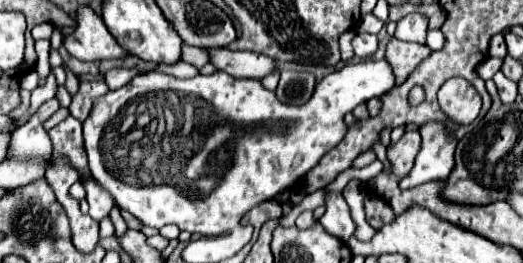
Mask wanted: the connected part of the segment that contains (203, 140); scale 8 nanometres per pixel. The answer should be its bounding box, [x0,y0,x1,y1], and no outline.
[82,59,394,237]

